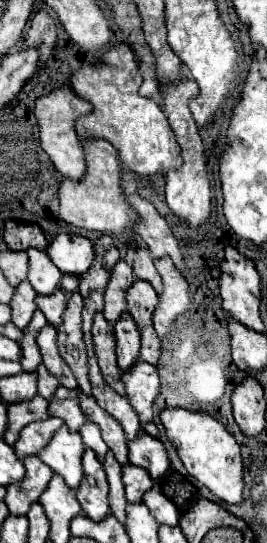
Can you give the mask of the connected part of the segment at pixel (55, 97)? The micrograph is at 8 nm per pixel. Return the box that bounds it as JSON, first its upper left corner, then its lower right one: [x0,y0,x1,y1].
[34,87,92,179]

